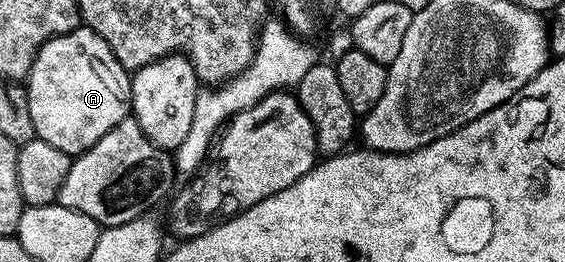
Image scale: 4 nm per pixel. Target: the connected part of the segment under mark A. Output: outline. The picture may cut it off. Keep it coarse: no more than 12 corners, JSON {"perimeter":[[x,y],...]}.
{"perimeter":[[84,25],[43,44],[36,138],[74,157],[133,106],[130,72]]}

